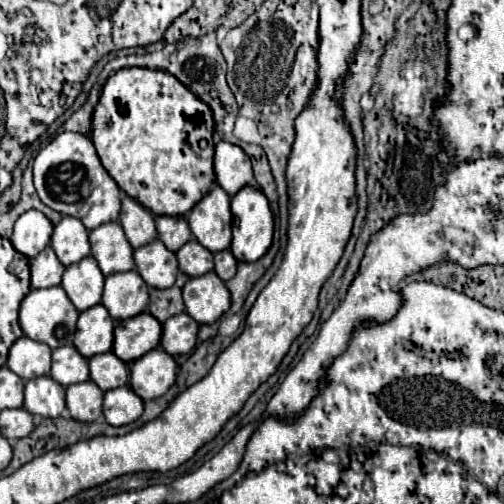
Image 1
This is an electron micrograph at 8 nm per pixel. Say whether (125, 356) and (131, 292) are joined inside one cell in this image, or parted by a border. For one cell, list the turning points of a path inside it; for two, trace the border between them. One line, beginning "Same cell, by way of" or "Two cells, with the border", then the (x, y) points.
Two cells, with the border (116, 322), (127, 320), (128, 318), (133, 318), (134, 316), (137, 316), (138, 314), (142, 314), (142, 312), (147, 311)

